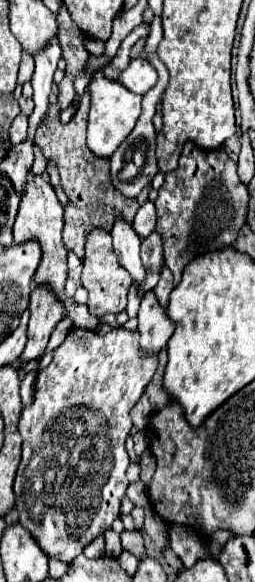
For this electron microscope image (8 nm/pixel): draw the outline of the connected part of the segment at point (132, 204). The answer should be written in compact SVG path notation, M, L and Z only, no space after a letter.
M85 93L79 101L79 107L69 123L61 123L57 117L49 117L47 125L39 125L39 133L35 137L35 145L41 149L45 161L55 163L59 169L59 179L65 195L69 197L69 205L65 207L65 227L63 227L63 241L65 247L71 249L79 259L83 259L83 237L87 229L107 229L111 231L111 225L115 217L127 217L127 221L133 221L139 203L135 197L125 197L119 189L111 183L109 173L109 159L97 157L91 153L85 141L87 133L87 113L89 113L89 93Z

